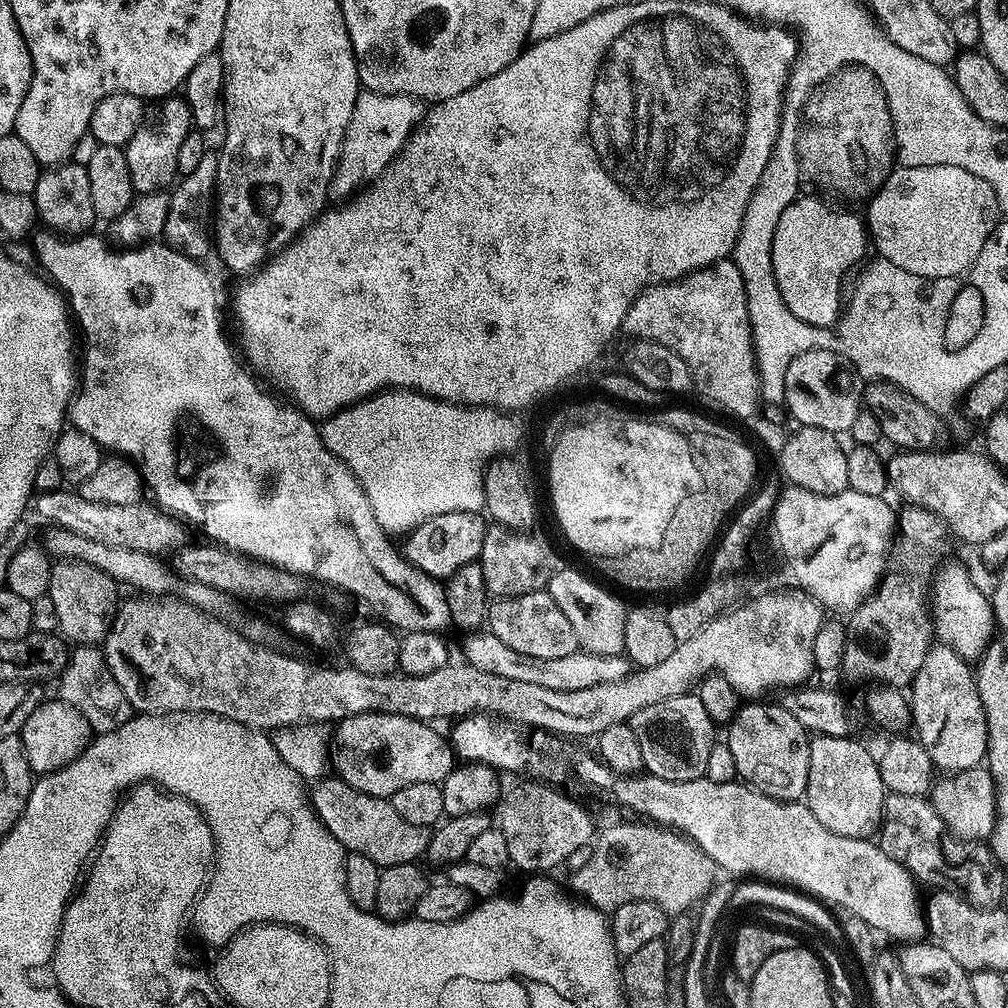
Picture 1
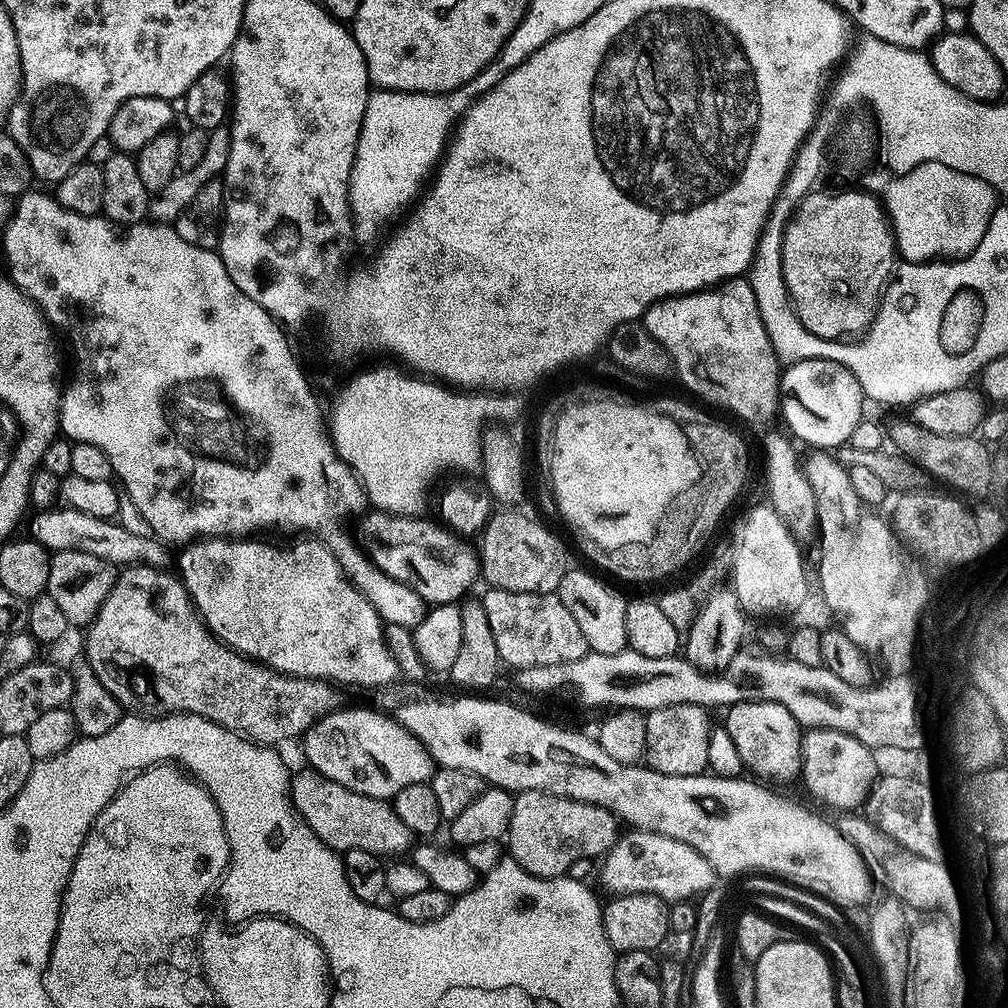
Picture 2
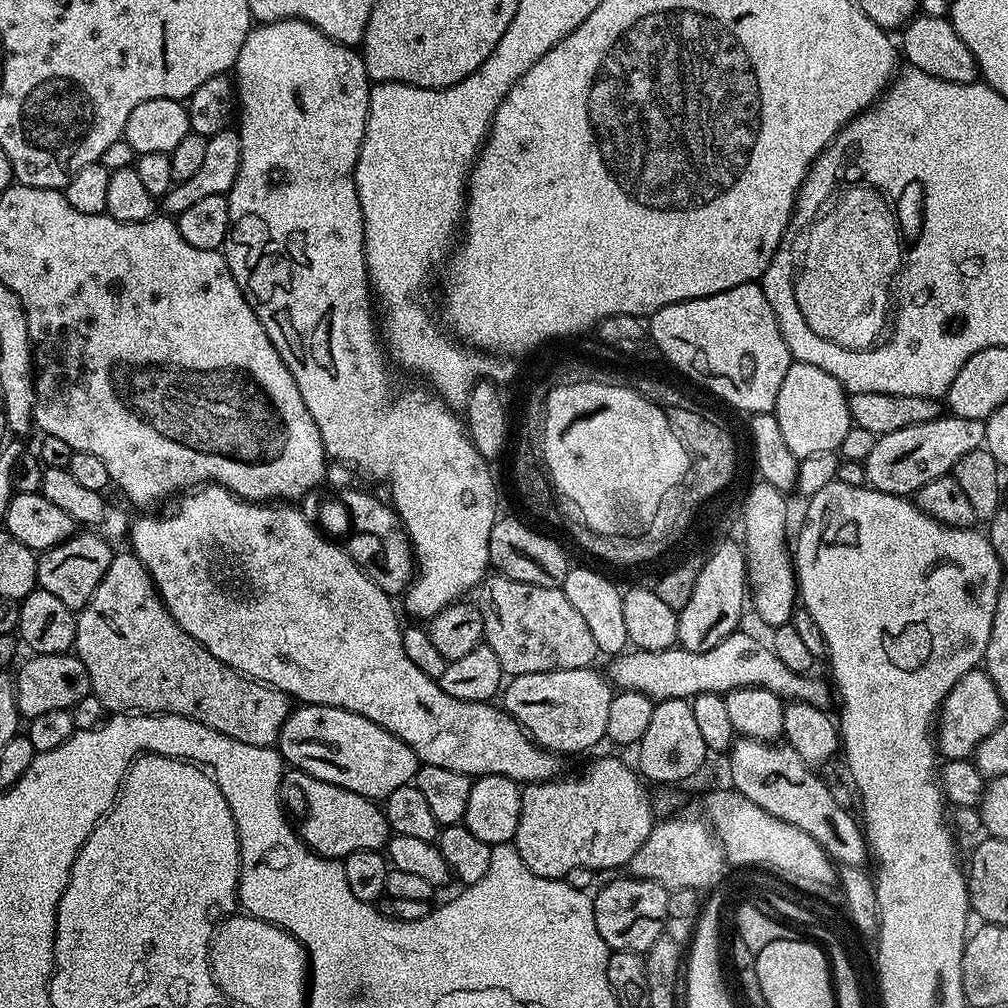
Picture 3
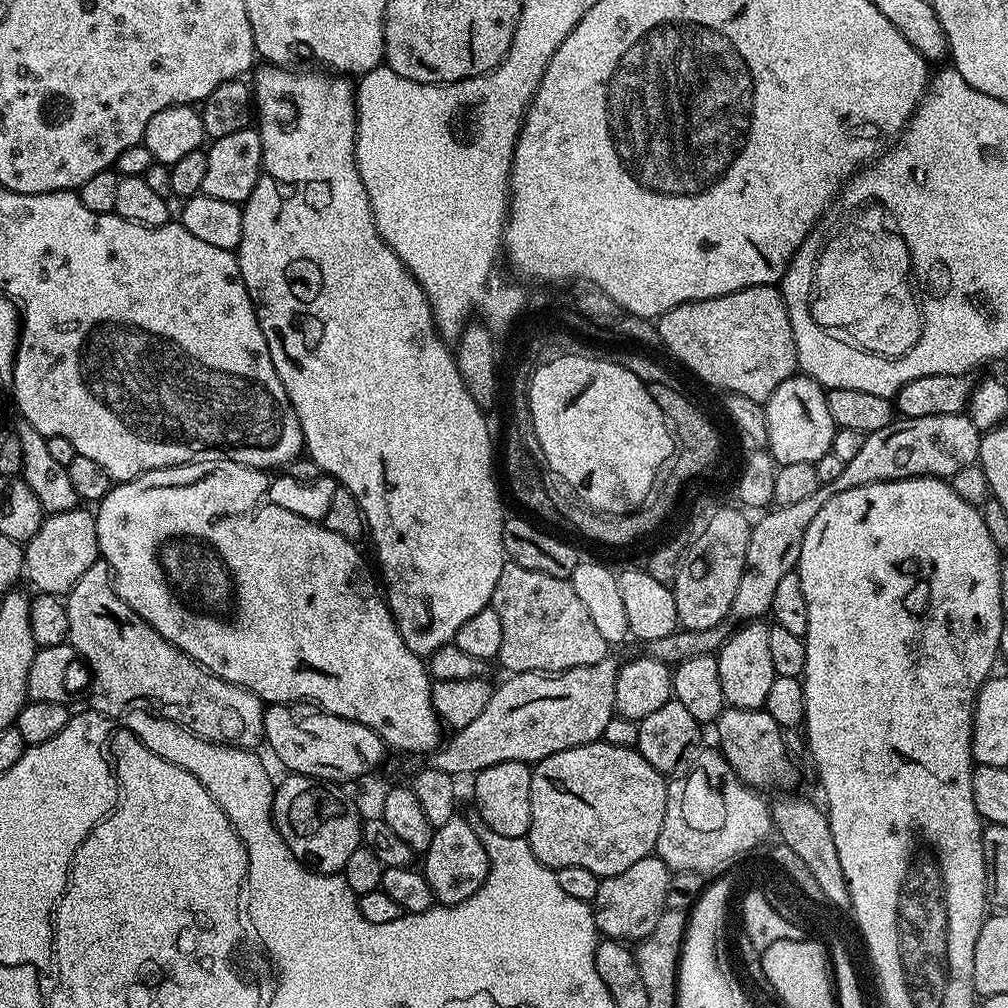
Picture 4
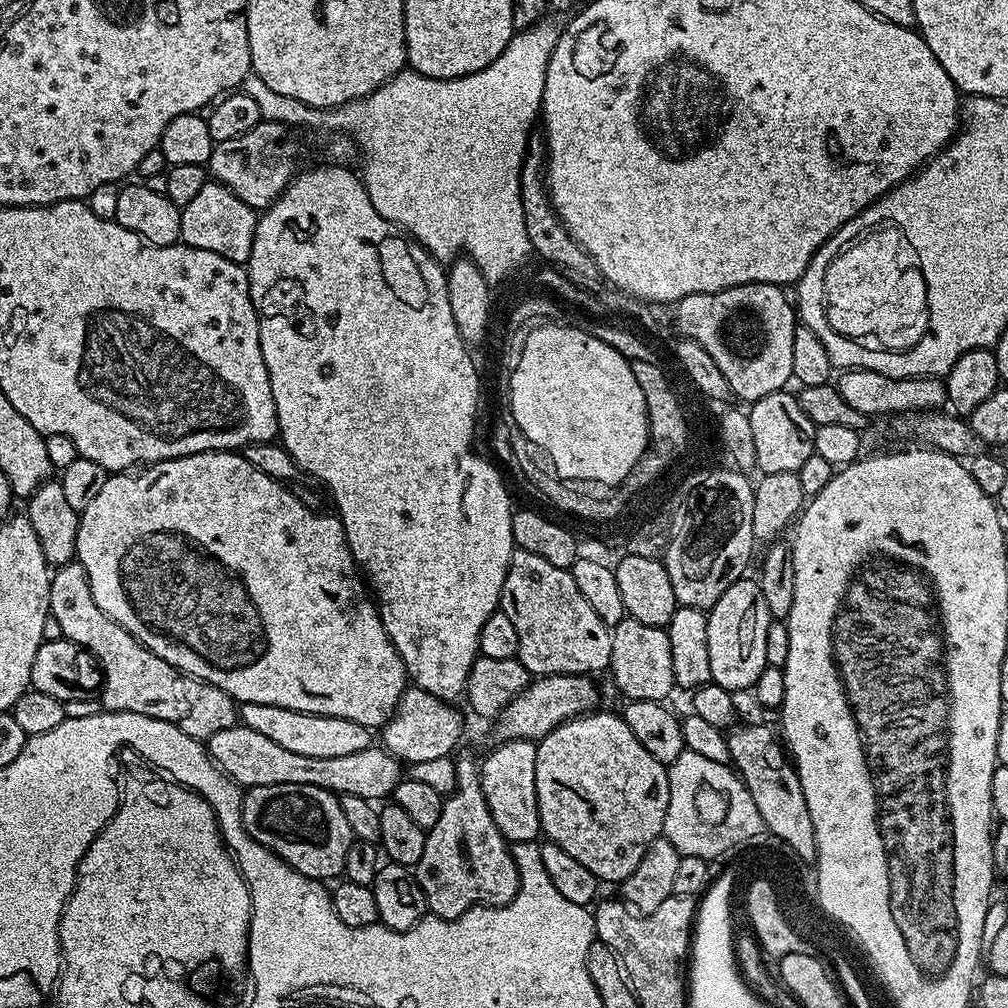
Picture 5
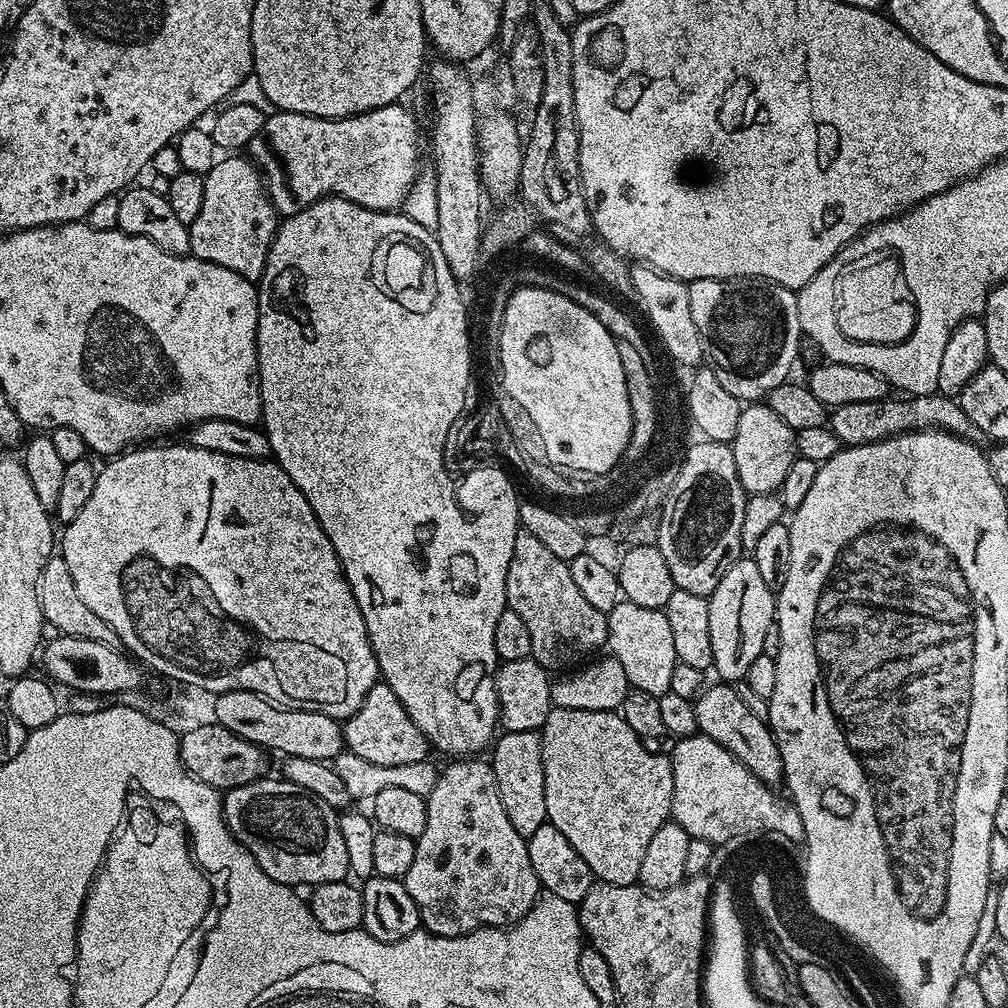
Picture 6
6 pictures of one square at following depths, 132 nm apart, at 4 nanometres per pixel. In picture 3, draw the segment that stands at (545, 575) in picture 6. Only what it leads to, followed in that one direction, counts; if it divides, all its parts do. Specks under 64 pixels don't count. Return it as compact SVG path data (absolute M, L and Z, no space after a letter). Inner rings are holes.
M488 574L479 585L479 592L484 643L498 654L505 677L590 668L597 663L594 637L582 614L566 598L563 587L530 586L499 574Z

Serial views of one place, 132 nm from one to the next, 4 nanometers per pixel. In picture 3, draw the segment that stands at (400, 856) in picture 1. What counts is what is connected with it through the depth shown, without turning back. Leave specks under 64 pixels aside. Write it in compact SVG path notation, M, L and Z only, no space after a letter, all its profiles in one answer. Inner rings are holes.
M285 771L280 783L280 802L285 813L290 817L299 837L317 856L326 856L329 860L340 860L354 854L358 850L380 850L390 839L388 818L377 801L370 800L362 794L354 794L354 790L346 790L342 786L334 786L330 782L322 782L305 772Z

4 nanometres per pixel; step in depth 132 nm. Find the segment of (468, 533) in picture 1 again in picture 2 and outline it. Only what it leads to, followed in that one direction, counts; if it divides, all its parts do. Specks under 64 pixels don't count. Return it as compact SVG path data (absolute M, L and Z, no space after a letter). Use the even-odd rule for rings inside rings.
M379 510L363 517L362 544L371 560L396 581L410 585L425 603L435 606L459 601L479 575L479 555L459 533L425 517L393 516Z

